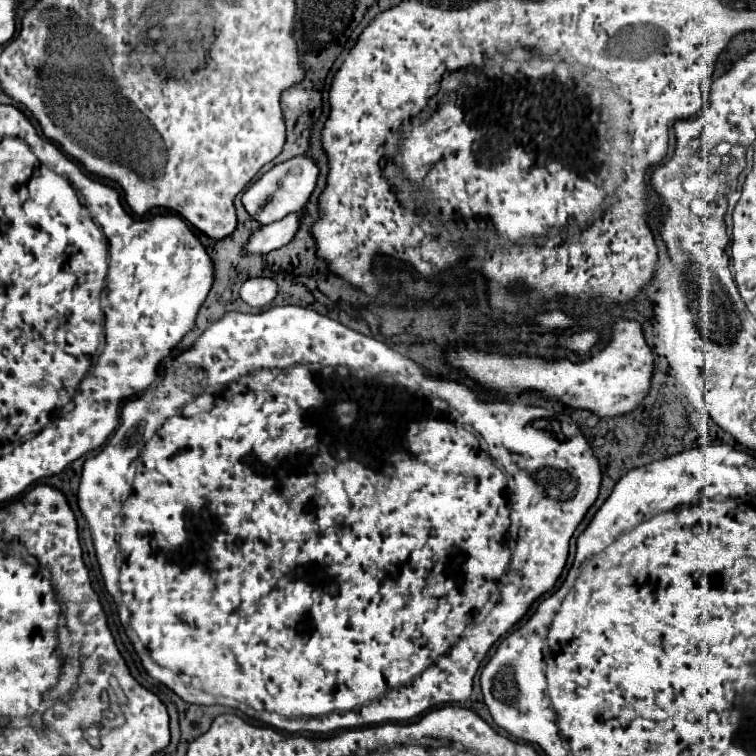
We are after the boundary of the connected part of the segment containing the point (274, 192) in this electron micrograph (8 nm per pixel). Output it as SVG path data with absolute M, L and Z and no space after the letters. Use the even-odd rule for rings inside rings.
M294 157L282 165L276 165L272 167L268 173L264 173L244 195L242 195L242 203L246 207L246 211L256 219L260 221L262 225L268 225L268 223L274 223L274 221L280 221L282 217L286 217L288 213L292 211L300 211L314 187L316 187L316 181L318 181L318 165L312 157ZM292 167L300 167L300 175L292 175L290 169Z

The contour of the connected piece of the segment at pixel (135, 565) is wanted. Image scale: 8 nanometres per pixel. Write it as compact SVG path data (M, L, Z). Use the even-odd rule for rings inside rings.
M286 305L286 306L280 306L280 307L272 307L272 309L266 309L266 311L260 311L260 313L236 313L236 311L232 311L232 313L226 313L226 315L224 315L224 317L222 317L222 319L220 319L220 321L216 321L216 323L212 323L212 325L210 325L210 327L208 327L208 329L206 329L206 331L204 331L204 333L202 333L202 335L200 335L200 337L198 337L198 341L196 341L196 343L194 343L194 345L192 345L192 347L190 347L190 349L188 349L188 351L184 351L184 353L180 353L180 355L178 355L178 357L176 357L176 359L178 359L178 361L180 361L180 363L190 363L190 365L202 365L202 367L204 367L204 375L206 375L206 385L204 385L204 389L202 389L202 385L198 385L198 389L194 389L194 391L190 391L190 393L186 393L186 389L188 389L188 385L190 385L190 381L192 381L192 379L196 379L196 377L192 377L192 375L202 375L202 367L174 367L174 369L172 369L172 371L170 371L170 373L172 373L172 377L166 377L166 379L164 379L164 381L162 381L162 383L158 383L158 385L152 385L152 389L148 389L148 391L144 391L144 393L142 393L142 395L138 395L138 397L136 397L136 399L128 399L128 401L126 401L126 403L124 403L124 407L122 407L122 417L120 417L120 425L118 425L118 429L116 429L116 431L114 431L114 435L112 435L112 439L110 439L110 441L108 441L108 445L106 445L106 447L104 447L104 449L102 449L102 451L98 451L98 453L96 453L96 455L92 455L92 457L88 457L88 459L86 459L86 463L84 463L84 467L86 467L86 469L84 469L84 471L82 471L82 479L80 479L80 489L78 489L78 505L80 505L80 509L82 509L82 513L84 513L84 517L86 517L86 521L88 521L88 525L90 525L90 531L92 531L92 539L94 539L94 549L96 549L96 557L98 557L98 563L100 563L100 571L102 571L102 559L100 559L100 547L114 547L114 553L116 553L116 561L114 561L114 563L116 563L116 567L118 567L118 571L119 571L119 583L118 583L118 587L116 587L116 589L108 589L108 587L106 587L106 589L107 589L107 591L108 591L108 593L110 593L110 595L112 595L112 597L113 597L113 598L114 598L114 602L115 602L115 604L116 604L116 607L117 607L117 612L118 612L118 607L126 607L126 609L128 609L128 615L130 615L130 617L128 617L128 621L130 621L130 627L132 627L132 629L134 629L134 631L136 631L136 635L138 635L138 641L136 641L136 645L134 645L134 647L136 647L136 651L138 651L138 653L140 653L140 657L142 657L142 665L144 665L144 669L146 669L146 671L148 671L148 673L150 673L150 675L152 675L152 677L154 677L154 679L158 679L158 681L160 681L160 683L164 683L164 685L168 685L168 687L170 687L170 689L172 689L172 691L174 691L174 693L176 693L176 695L180 695L180 697L182 697L182 699L184 699L184 701L186 701L186 703L196 703L196 705L214 705L214 703L218 703L218 705L228 705L228 707L232 707L232 708L234 708L234 709L237 709L237 710L239 710L239 711L241 711L241 712L242 712L242 713L243 713L243 714L244 714L244 715L246 715L246 716L248 716L248 717L249 717L249 718L251 718L251 719L252 719L252 718L254 718L254 717L255 717L255 719L256 719L256 720L259 720L259 721L261 721L261 720L262 720L262 721L264 721L264 718L265 718L265 716L266 716L266 715L267 715L267 714L266 714L266 713L267 713L267 711L268 711L268 713L278 713L278 715L284 715L284 717L286 717L286 719L280 719L280 723L276 723L276 721L274 721L274 727L278 727L278 729L288 729L288 731L292 731L292 733L298 733L298 731L312 731L312 733L328 733L328 731L336 731L336 729L354 729L354 727L366 727L366 725L376 725L376 723L386 723L386 721L408 721L408 719L412 719L412 717L418 717L418 715L422 715L422 713L426 713L426 711L428 711L428 709L434 709L434 707L440 707L440 705L448 705L448 703L458 703L458 701L466 701L466 699L468 699L468 697L470 697L470 693L472 693L472 683L474 683L474 675L476 675L476 671L478 671L478 667L480 667L480 663L482 663L482 661L484 661L484 657L486 657L486 653L488 653L488 649L490 649L490 647L492 647L492 645L494 645L494 643L496 643L496 641L498 641L498 639L500 639L500 637L502 637L502 635L506 635L506 633L508 633L508 631L510 631L510 627L512 627L512 625L514 625L514 623L516 623L516 621L518 621L518 619L522 619L522 615L524 615L524 613L526 613L526 609L528 609L528 605L532 605L532 603L534 603L534 601L536 601L536 599L538 599L538 597L540 597L540 595L544 595L544 593L546 593L546 591L550 591L550 589L552 589L552 587L554 587L554 585L556 585L556 581L558 581L558 577L560 577L560 573L562 573L562 569L564 569L564 565L566 565L566 559L568 559L568 551L570 551L570 539L572 539L572 535L574 535L574 531L576 531L576 527L578 527L578 525L580 525L580 521L582 521L582 519L584 519L584 515L586 515L586 511L588 511L588 509L590 509L590 505L592 505L592 503L594 503L594 501L596 501L596 497L598 497L598 489L600 489L600 467L598 467L598 461L596 461L596 459L594 459L594 455L592 455L592 451L590 451L590 445L588 445L588 443L586 443L586 439L582 439L582 433L580 433L580 431L578 431L578 427L576 427L576 425L574 425L574 423L562 423L562 437L554 437L554 435L550 435L550 433L548 433L548 431L540 431L540 429L534 429L534 427L532 427L532 421L536 421L536 419L542 419L542 417L546 417L546 419L550 419L550 417L554 417L554 411L548 411L548 409L540 409L540 407L526 407L526 405L520 405L520 403L506 403L506 401L494 401L494 403L490 403L490 401L484 401L484 397L480 397L480 395L478 395L478 391L474 391L474 389L470 389L470 387L466 387L466 385L460 385L460 383L456 383L456 381L440 381L440 379L432 379L432 377L428 377L428 375L426 375L426 373L424 373L424 369L422 369L422 367L418 367L418 365L416 365L416 363L414 363L414 361L410 361L410 359L406 359L406 357L402 357L402 355L400 355L400 353L396 353L396 351L392 351L392 349L390 349L390 347L388 347L388 345L386 345L386 343L382 343L382 341L376 341L376 339L372 339L372 337L366 337L366 335L362 335L362 333L358 333L358 331L352 331L352 329L348 329L348 327L344 327L344 325L342 325L342 323L338 323L338 321L334 321L334 319L328 319L328 317L324 317L324 315L320 315L320 313L316 313L316 311L312 311L312 309L304 309L304 307L294 307L294 305ZM338 367L348 367L348 369L352 369L352 371L360 371L360 369L362 369L362 379L346 379L346 375L352 375L352 373L340 373L340 375L342 375L342 383L338 383L338 387L334 387L334 381L332 381L332 387L330 387L330 385L328 385L328 383L324 383L324 387L320 387L320 383L322 383L322 379L318 379L318 377L320 377L320 375L318 375L318 373L324 373L324 371L320 371L320 369L326 369L326 371L328 371L328 373L332 373L332 371L334 371L334 369L338 369ZM260 369L266 369L266 373L264 373L264 379L260 379ZM214 385L220 385L220 387L228 387L228 389L226 389L226 391L222 391L222 393L210 393L210 401L202 401L202 393L204 393L204 391L212 391L212 387L214 387ZM344 407L346 407L346 429L340 429L340 427L342 427L342 425L340 425L340 419L342 419L342 417L340 417L340 413L342 413L342 411L344 411ZM120 583L122 583L122 599L118 599L118 597L114 597L114 593L118 593L118 589L120 589ZM304 717L320 717L320 723L308 723L308 725L306 725L306 723L304 723L304 721L300 721L300 719L304 719Z

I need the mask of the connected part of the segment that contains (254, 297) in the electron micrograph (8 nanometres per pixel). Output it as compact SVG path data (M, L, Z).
M266 277L248 279L240 289L240 297L250 307L262 309L276 297L276 283L272 279L266 279Z

